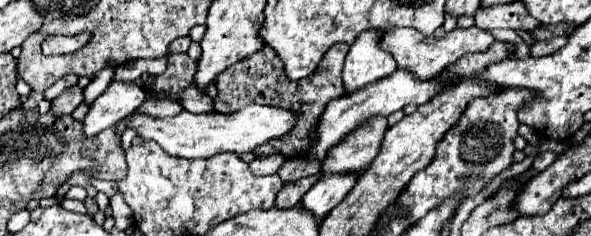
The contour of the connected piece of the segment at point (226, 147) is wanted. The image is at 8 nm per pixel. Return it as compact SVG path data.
M249 105L237 113L225 115L225 113L209 113L209 115L193 115L189 111L183 111L175 117L155 119L149 115L131 115L129 127L137 129L139 137L145 141L159 143L169 155L173 157L185 157L185 159L209 159L223 151L233 153L251 153L255 147L279 139L285 133L289 133L297 123L297 113L291 109L281 107L265 107L265 105Z

